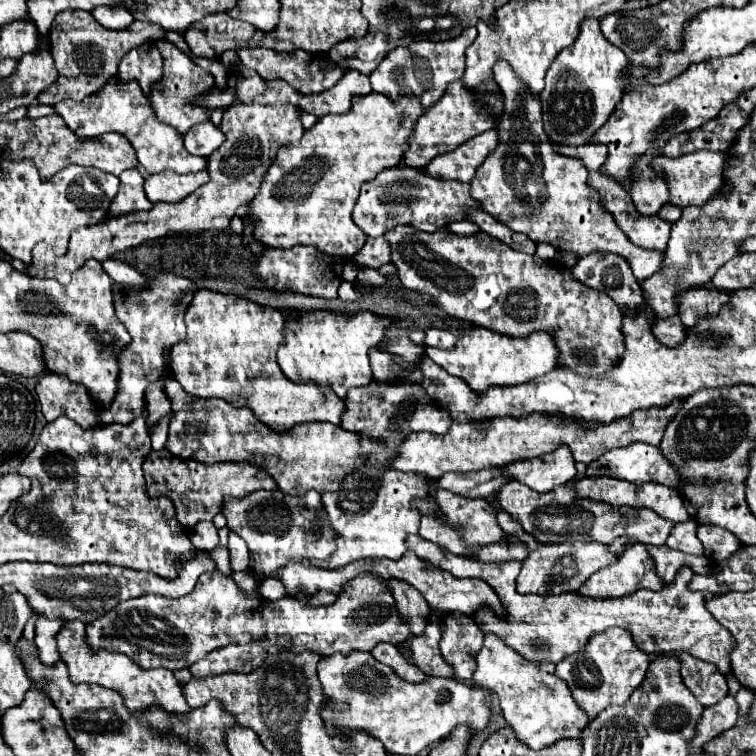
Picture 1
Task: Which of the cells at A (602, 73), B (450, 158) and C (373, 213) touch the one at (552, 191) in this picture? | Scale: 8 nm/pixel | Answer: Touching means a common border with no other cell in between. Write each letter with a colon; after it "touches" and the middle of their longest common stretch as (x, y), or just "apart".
A: touches (543, 123)
B: touches (487, 154)
C: touches (473, 197)

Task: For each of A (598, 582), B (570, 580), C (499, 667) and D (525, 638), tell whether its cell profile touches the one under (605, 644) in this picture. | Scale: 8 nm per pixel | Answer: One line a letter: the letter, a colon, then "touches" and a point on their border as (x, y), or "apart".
A: apart
B: apart
C: touches (571, 693)
D: touches (602, 631)

